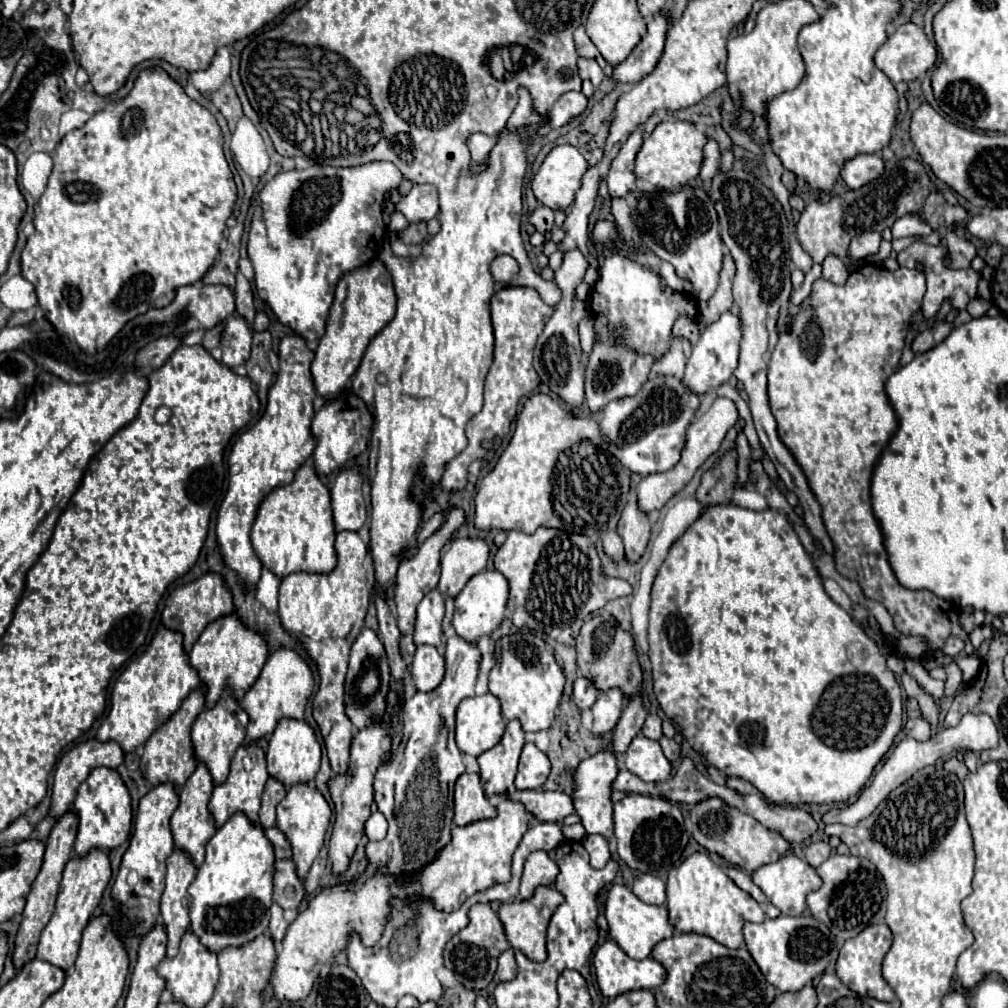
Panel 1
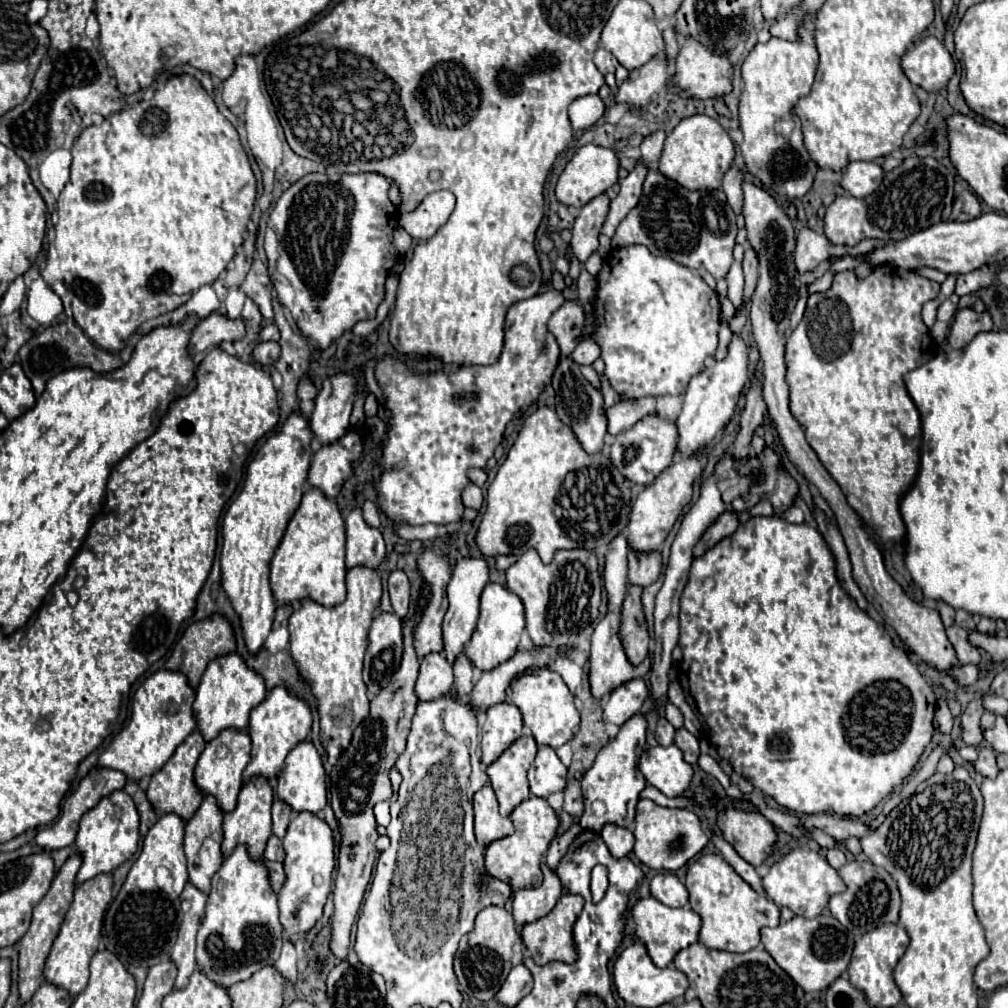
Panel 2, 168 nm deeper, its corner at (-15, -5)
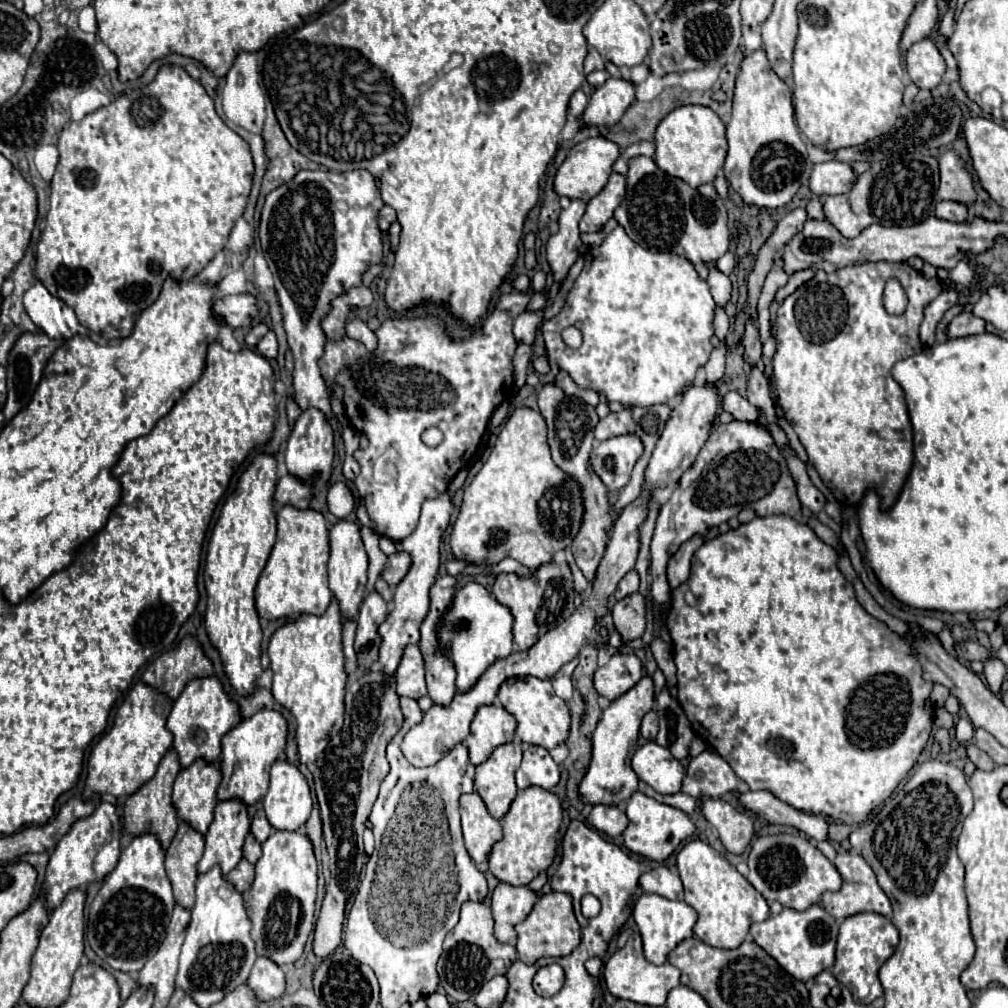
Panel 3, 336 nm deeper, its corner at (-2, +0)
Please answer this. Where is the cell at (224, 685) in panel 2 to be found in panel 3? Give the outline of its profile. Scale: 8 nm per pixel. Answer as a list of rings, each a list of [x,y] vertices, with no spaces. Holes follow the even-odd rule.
[[[216,675],[192,679],[174,701],[172,713],[166,723],[166,727],[174,735],[172,747],[176,749],[182,767],[190,765],[198,757],[204,757],[206,761],[218,761],[222,753],[222,737],[226,735],[230,725],[236,725],[240,719],[240,705],[230,699],[230,695],[224,691],[222,681]]]

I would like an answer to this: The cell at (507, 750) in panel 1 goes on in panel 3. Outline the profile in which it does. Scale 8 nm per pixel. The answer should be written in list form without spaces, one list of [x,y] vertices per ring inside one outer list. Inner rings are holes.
[[[518,741],[504,743],[492,751],[492,755],[476,767],[474,787],[484,799],[492,817],[500,819],[512,799],[516,797],[518,788],[514,783],[514,773],[522,759],[522,747]]]

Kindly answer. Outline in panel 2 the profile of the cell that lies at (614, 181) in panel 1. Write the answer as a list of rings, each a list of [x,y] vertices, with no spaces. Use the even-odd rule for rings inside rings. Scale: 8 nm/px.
[[[639,162],[635,166],[633,172],[629,172],[627,178],[623,178],[619,182],[621,190],[619,194],[611,200],[611,208],[609,208],[609,214],[603,222],[603,228],[599,232],[599,256],[607,256],[609,250],[611,250],[611,238],[619,226],[619,222],[627,216],[629,210],[633,210],[641,198],[641,186],[643,186],[643,180],[647,176],[647,166],[643,162]]]

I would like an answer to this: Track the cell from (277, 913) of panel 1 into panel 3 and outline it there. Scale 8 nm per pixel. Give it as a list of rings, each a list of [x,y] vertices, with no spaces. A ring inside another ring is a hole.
[[[258,957],[248,977],[248,985],[260,1001],[268,1001],[284,993],[286,977],[284,977],[284,971],[272,959]]]

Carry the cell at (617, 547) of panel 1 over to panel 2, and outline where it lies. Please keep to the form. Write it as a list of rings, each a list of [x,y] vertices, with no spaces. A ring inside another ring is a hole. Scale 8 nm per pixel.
[[[629,586],[629,592],[623,604],[623,624],[621,624],[621,638],[625,646],[625,654],[633,666],[641,664],[649,652],[649,630],[641,606],[641,586]]]

